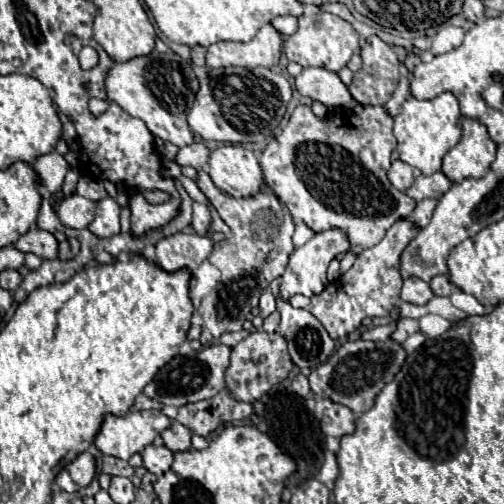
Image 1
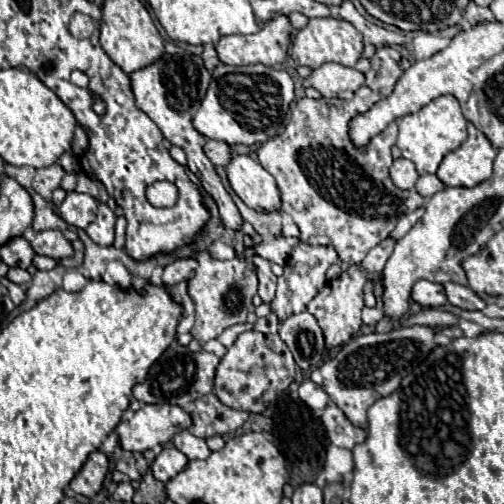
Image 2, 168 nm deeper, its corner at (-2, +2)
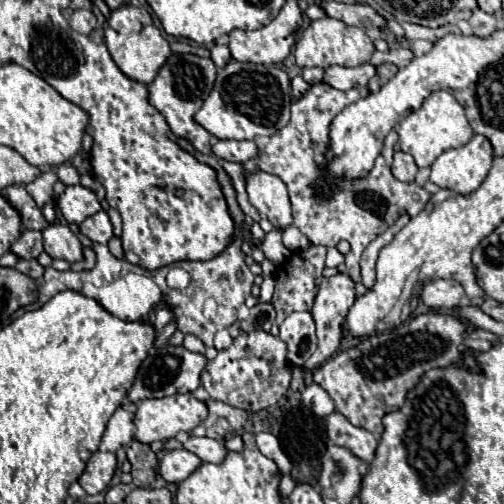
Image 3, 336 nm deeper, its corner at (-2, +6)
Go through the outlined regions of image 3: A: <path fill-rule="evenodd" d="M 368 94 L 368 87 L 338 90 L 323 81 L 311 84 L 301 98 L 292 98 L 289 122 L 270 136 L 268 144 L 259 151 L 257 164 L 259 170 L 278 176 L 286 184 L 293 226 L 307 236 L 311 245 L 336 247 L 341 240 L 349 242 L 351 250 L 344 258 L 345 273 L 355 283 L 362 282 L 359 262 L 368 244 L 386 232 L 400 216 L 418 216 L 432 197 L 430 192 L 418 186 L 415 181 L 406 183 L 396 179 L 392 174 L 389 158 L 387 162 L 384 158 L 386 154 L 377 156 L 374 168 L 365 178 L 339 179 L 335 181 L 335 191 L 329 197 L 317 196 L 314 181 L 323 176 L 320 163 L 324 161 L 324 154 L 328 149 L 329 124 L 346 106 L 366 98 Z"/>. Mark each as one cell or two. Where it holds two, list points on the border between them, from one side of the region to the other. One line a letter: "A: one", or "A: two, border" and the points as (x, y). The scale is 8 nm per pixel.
A: one

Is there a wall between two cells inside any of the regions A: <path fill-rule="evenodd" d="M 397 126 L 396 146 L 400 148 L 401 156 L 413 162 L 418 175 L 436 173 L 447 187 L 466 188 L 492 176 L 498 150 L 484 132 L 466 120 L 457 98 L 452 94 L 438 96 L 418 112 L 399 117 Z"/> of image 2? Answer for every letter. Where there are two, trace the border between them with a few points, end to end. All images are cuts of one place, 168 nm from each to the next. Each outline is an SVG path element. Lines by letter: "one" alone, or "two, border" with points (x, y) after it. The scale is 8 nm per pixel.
A: two, border (469, 123), (466, 126), (467, 135), (465, 139), (441, 160), (436, 172)

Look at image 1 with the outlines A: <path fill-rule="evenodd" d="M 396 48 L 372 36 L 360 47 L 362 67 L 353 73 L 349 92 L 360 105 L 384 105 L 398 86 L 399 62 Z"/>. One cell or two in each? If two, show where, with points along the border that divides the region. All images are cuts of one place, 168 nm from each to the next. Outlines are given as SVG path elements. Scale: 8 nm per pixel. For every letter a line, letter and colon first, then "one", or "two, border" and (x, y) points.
A: one

